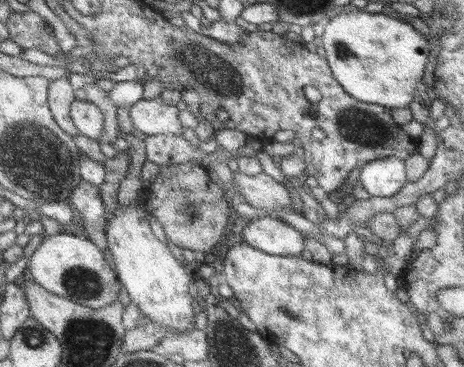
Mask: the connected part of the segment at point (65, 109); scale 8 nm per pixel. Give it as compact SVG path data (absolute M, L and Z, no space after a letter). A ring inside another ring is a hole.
M64 77L54 82L51 93L50 106L57 124L76 139L80 133L71 116L71 108L77 102L75 86Z

